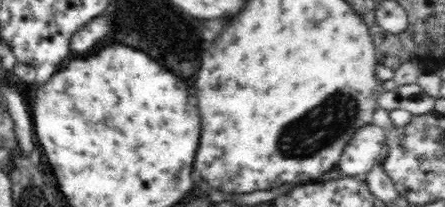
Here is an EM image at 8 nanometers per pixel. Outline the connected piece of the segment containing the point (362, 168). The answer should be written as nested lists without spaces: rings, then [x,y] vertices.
[[[372,122],[354,132],[339,160],[339,172],[345,176],[364,177],[386,152],[387,131]]]

